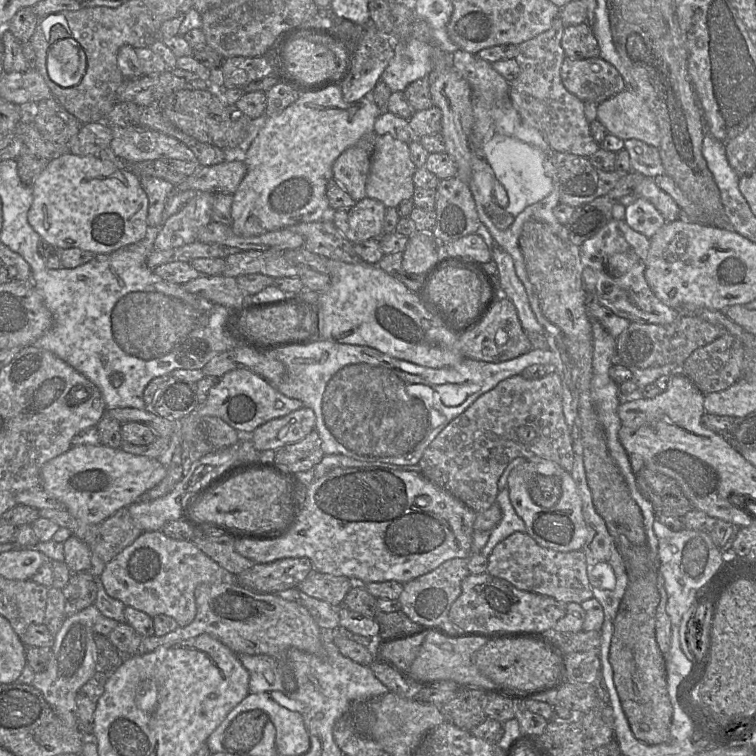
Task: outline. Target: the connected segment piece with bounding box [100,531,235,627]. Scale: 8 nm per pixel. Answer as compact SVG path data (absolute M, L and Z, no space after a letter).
M146 531L106 565L100 579L106 593L121 601L125 607L135 608L151 618L161 614L170 616L179 627L185 627L193 622L196 616L196 588L201 584L234 582L235 575L219 566L192 541L178 541L161 531Z

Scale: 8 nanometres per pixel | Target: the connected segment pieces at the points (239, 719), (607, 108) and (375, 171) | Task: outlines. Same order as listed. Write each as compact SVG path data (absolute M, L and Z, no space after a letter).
M254 709L238 714L224 732L222 744L230 753L248 754L261 740L268 714Z
M627 88L598 104L597 119L608 133L623 140L633 138L655 147L660 145L653 113L639 95Z
M391 134L378 136L366 181L366 196L382 202L387 208L397 208L402 201L413 197L413 177L416 169L411 160L409 144L394 138Z

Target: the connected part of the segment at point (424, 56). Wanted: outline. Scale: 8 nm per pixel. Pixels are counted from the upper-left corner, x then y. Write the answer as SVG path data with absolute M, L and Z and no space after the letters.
M395 36L394 56L381 75L392 92L406 87L429 75L432 68L431 47L414 37L400 39Z

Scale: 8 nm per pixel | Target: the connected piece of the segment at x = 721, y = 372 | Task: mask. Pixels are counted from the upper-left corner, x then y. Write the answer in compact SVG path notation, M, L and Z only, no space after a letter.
M725 333L693 351L680 367L680 372L702 393L719 392L740 379L743 357L743 343Z

